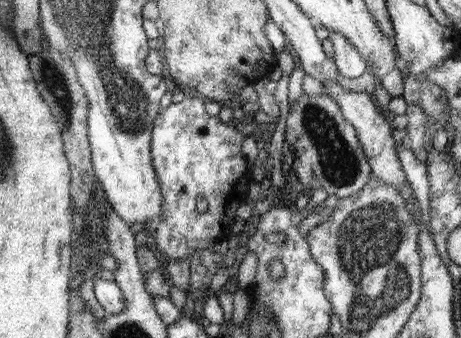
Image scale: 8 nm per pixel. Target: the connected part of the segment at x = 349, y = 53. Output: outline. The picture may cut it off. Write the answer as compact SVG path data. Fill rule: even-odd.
M329 32L327 39L332 43L334 51L332 59L336 62L341 75L354 78L369 71L366 59L348 38L337 32Z

